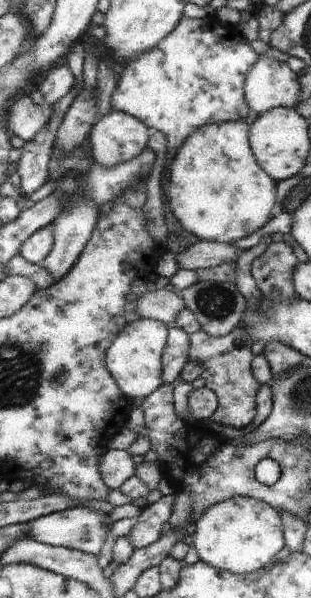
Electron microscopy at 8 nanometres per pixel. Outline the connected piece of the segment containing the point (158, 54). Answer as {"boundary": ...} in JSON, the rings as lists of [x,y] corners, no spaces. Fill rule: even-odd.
{"boundary":[[[183,17],[178,23],[178,27],[168,37],[164,37],[154,50],[146,51],[138,59],[128,61],[121,68],[118,87],[112,95],[113,111],[121,111],[136,116],[143,120],[153,131],[161,131],[167,138],[167,156],[163,165],[161,178],[162,192],[164,185],[170,181],[170,167],[178,155],[178,147],[184,145],[184,141],[194,133],[194,131],[212,125],[212,123],[222,123],[228,121],[244,120],[250,115],[251,107],[248,105],[245,96],[245,82],[247,75],[256,62],[262,57],[274,57],[281,62],[287,62],[290,55],[280,48],[270,48],[263,54],[256,54],[256,49],[243,37],[230,37],[219,27],[213,27],[209,20],[190,19]]]}

